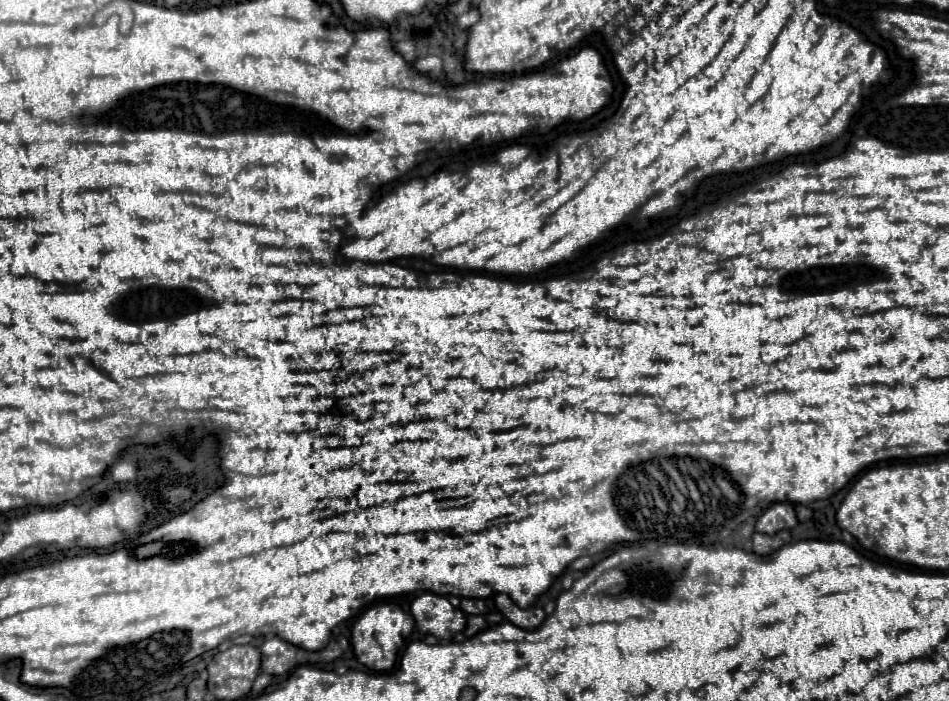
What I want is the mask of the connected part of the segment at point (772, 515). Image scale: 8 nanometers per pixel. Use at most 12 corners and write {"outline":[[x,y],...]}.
{"outline":[[791,503],[771,505],[759,519],[759,533],[775,535],[793,529],[797,517]]}

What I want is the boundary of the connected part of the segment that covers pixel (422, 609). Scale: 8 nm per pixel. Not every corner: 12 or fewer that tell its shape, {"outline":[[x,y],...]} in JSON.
{"outline":[[437,593],[411,605],[417,629],[451,639],[467,615]]}

